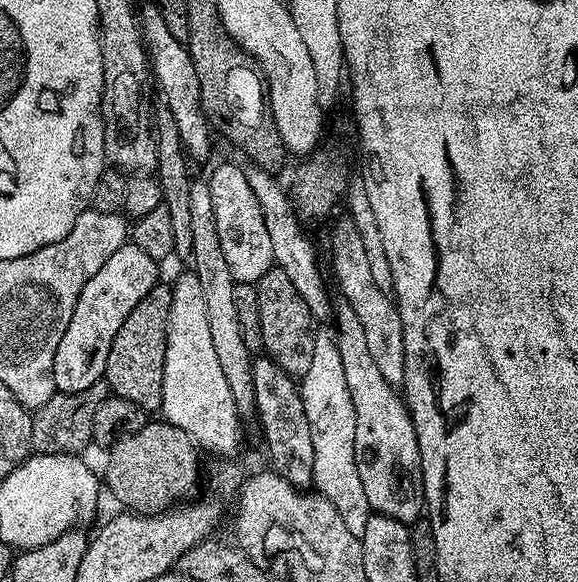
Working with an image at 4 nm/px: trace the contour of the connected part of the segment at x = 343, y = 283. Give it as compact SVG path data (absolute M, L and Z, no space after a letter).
M345 221L338 227L334 235L334 244L330 247L330 261L334 265L334 277L338 281L338 289L342 293L345 306L356 313L360 326L364 329L364 337L368 337L368 353L372 353L372 361L376 361L384 381L395 389L404 384L404 329L400 325L398 304L385 291L376 285L372 278L372 268L368 266L368 253L364 249L364 241L353 222Z

